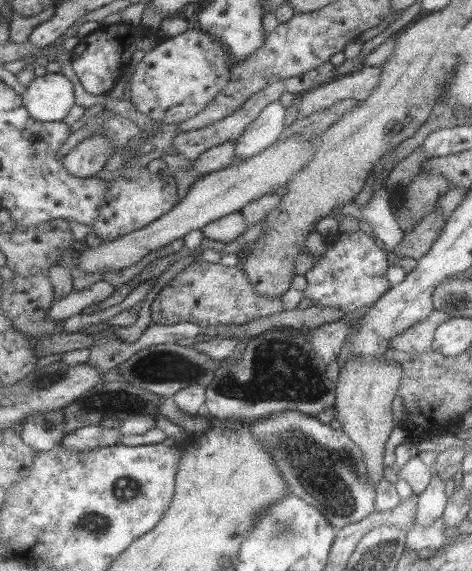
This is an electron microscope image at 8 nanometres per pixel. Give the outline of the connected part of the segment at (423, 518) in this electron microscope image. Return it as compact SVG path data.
M432 471L430 484L418 495L413 525L428 527L443 516L447 503L445 485L446 481L440 480L438 474Z

